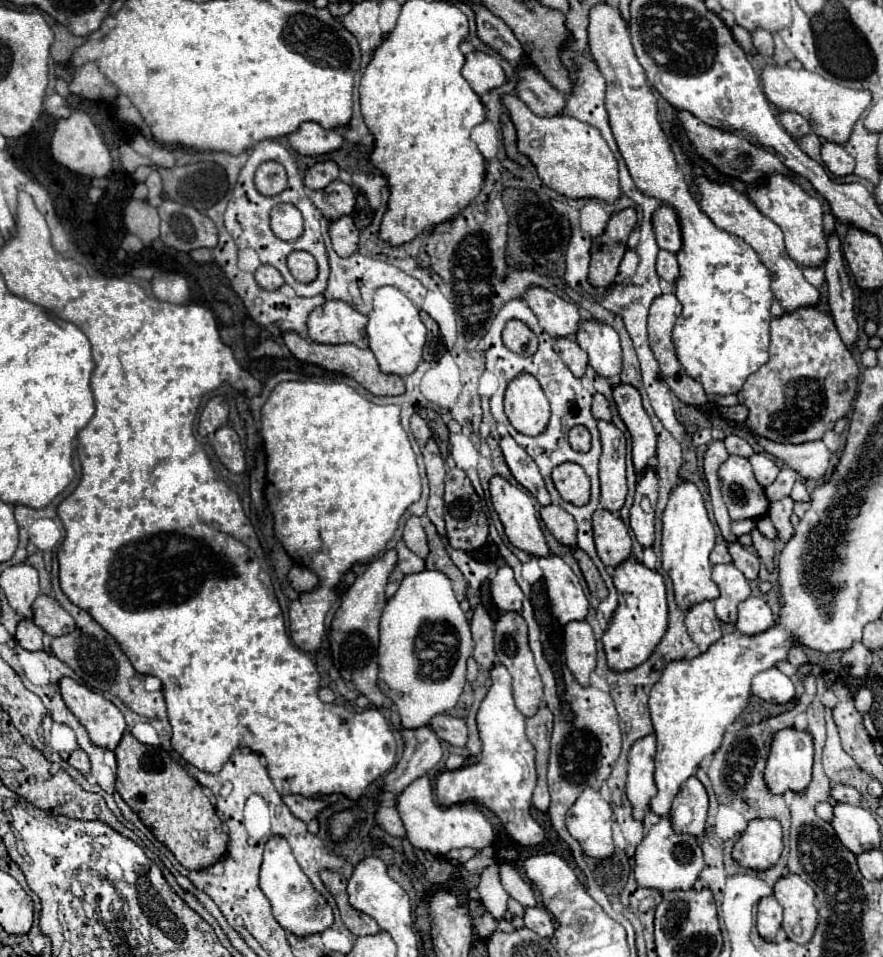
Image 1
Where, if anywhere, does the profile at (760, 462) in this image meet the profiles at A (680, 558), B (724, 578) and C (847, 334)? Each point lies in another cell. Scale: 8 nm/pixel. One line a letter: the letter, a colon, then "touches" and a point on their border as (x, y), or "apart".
A: apart
B: apart
C: apart

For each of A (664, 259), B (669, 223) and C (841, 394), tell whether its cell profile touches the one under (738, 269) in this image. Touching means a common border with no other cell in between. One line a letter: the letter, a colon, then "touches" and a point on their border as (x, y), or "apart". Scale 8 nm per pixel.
A: touches (678, 268)
B: touches (678, 221)
C: touches (762, 364)

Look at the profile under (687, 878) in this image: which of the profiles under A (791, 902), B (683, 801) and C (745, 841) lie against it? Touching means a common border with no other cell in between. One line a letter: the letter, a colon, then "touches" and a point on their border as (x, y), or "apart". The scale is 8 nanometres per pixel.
A: apart
B: touches (680, 832)
C: apart

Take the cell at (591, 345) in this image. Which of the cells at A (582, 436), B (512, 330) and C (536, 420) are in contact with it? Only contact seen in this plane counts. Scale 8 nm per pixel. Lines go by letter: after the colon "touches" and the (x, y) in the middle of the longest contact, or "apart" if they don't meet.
A: apart
B: apart
C: apart

